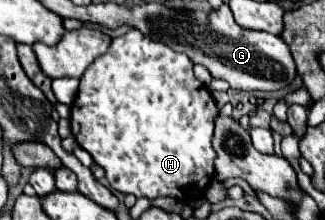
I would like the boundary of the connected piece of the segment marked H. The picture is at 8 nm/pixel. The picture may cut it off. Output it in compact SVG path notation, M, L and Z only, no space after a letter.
M130 29L126 35L116 37L110 51L84 71L70 109L70 127L78 145L104 167L110 189L150 199L170 195L190 203L202 197L204 189L214 179L216 151L212 147L212 137L216 115L216 101L204 83L194 77L190 59L166 47L162 41L146 39L138 29Z

